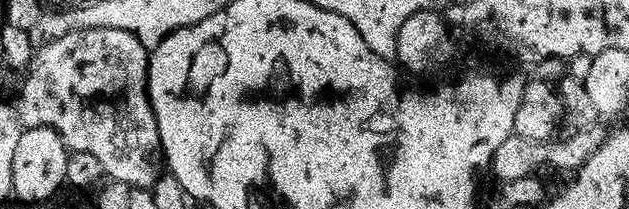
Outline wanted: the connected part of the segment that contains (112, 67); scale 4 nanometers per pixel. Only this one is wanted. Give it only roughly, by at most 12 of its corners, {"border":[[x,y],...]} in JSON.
{"border":[[86,27],[44,42],[19,91],[104,176],[151,189],[165,167],[148,48]]}

